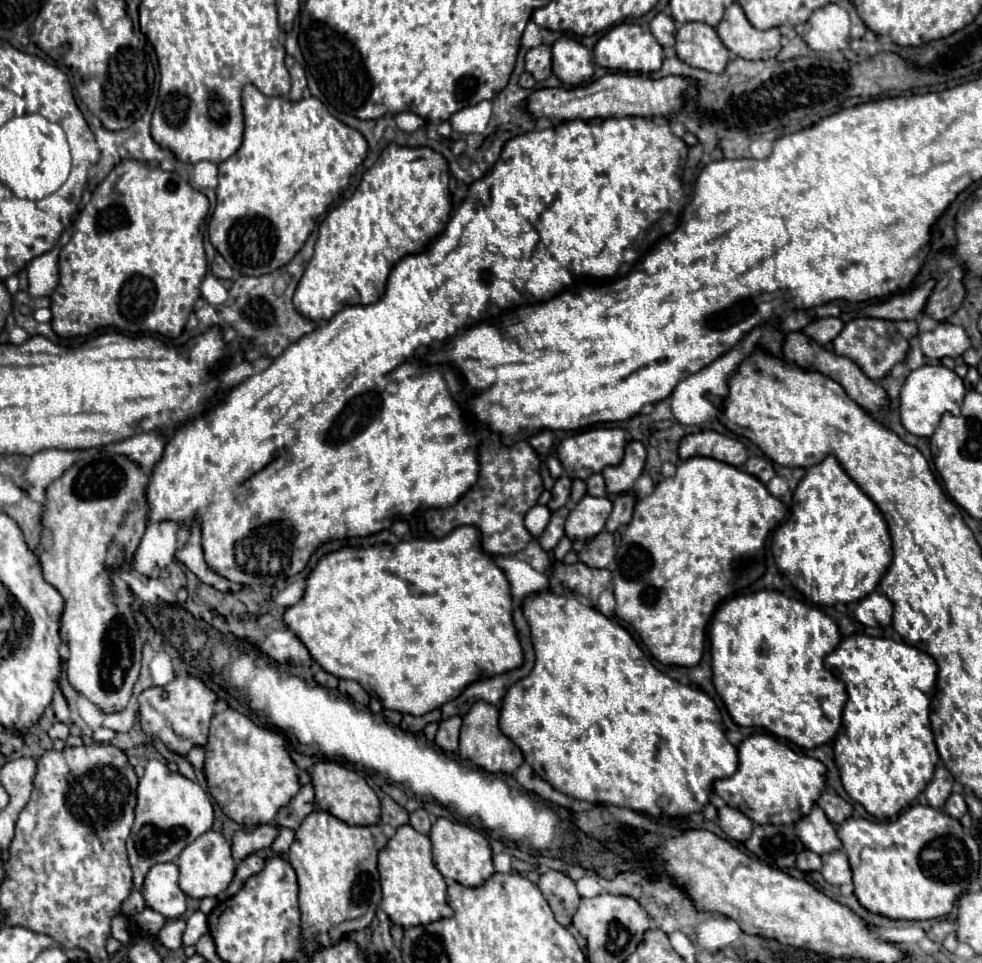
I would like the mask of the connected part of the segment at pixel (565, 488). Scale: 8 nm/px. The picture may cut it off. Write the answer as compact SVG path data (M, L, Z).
M564 474L560 476L556 482L554 482L554 488L552 488L552 498L548 502L548 508L554 512L558 510L560 506L564 506L568 502L568 496L570 496L570 478Z

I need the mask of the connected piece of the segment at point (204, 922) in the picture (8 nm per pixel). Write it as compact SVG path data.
M196 910L190 918L188 918L188 926L184 932L184 946L196 944L200 936L208 934L208 918L202 910Z

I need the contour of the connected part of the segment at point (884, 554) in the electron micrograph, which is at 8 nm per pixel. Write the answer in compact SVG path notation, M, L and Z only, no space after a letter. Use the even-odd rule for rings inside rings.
M834 456L808 468L808 474L794 490L794 500L787 519L774 533L772 554L780 572L814 604L834 606L838 602L856 602L872 594L892 560L892 540L886 520L878 506L858 488L858 484L842 470Z

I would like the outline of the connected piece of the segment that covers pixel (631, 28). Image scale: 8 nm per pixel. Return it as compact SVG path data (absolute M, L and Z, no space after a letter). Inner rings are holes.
M616 24L594 46L594 62L614 72L648 74L648 72L656 72L662 66L662 60L664 60L662 46L652 36L652 32L644 30L638 24Z

